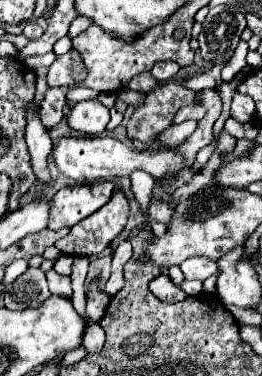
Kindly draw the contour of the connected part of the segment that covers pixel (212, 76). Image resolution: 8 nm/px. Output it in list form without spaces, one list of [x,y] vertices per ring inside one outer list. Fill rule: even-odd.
[[[224,64],[215,65],[211,70],[201,74],[200,76],[188,79],[184,82],[184,86],[194,91],[206,88],[218,90],[223,82],[221,78],[221,70],[224,66]]]

